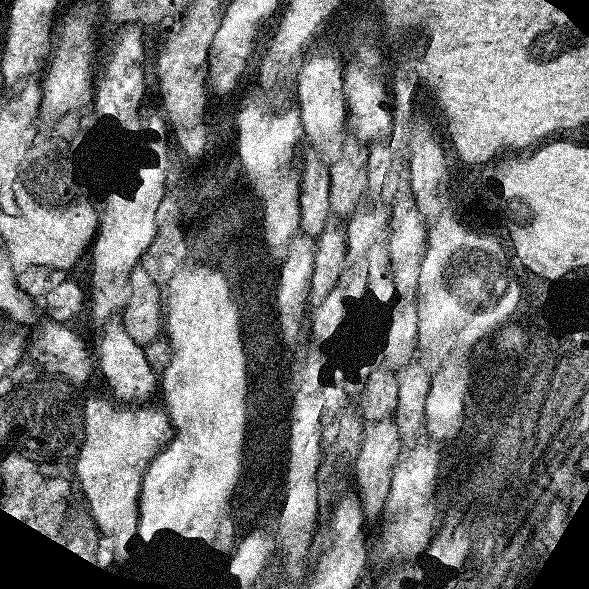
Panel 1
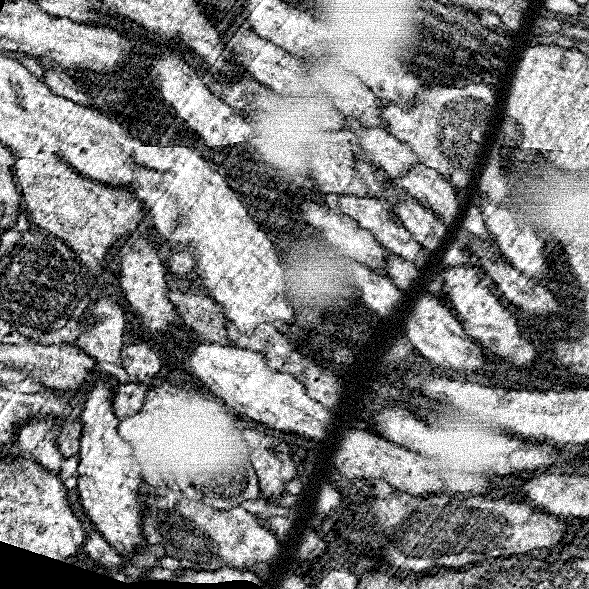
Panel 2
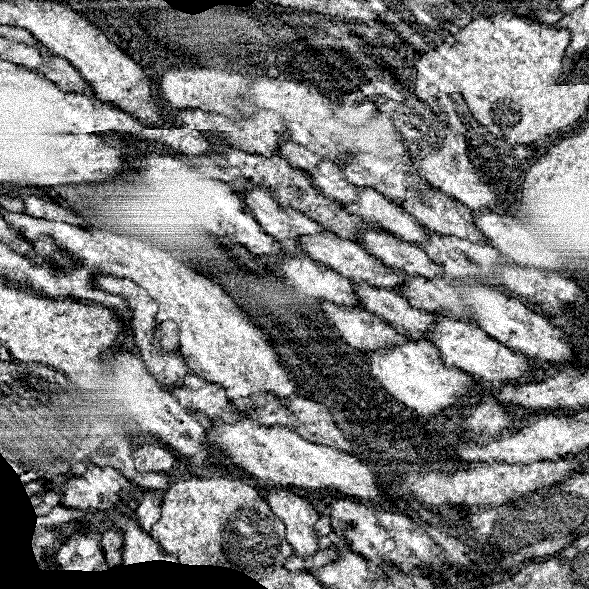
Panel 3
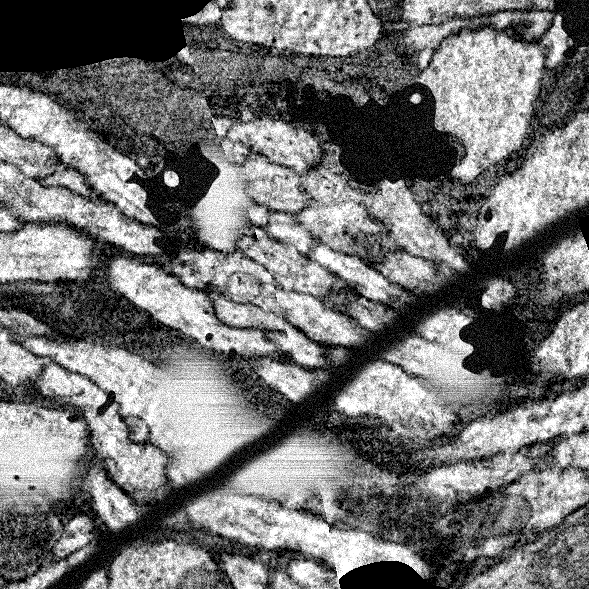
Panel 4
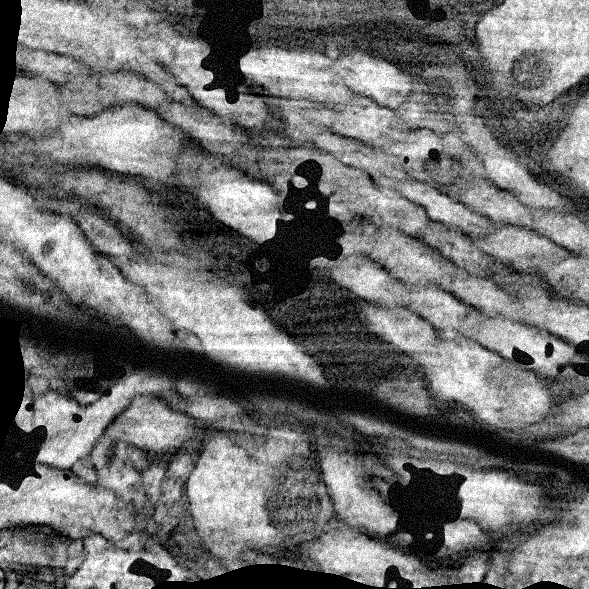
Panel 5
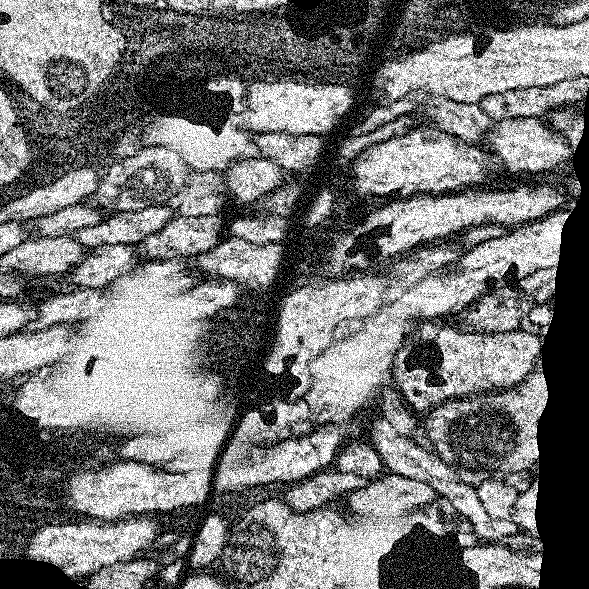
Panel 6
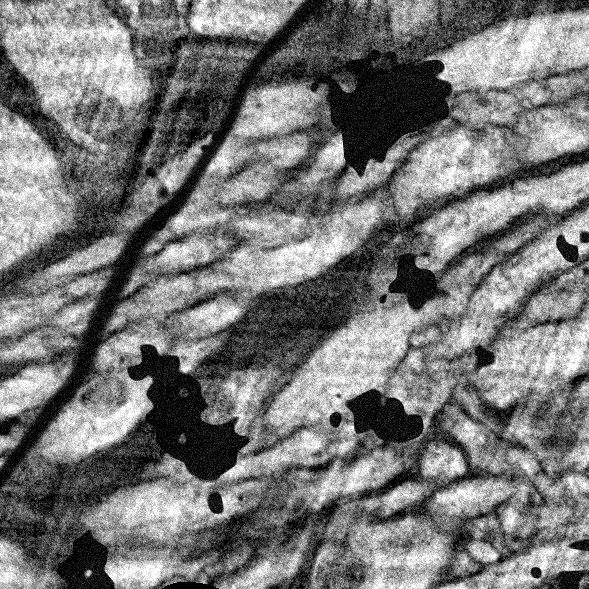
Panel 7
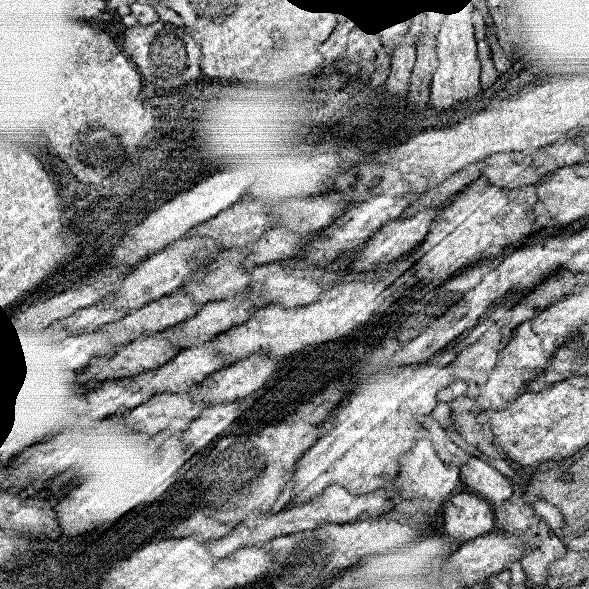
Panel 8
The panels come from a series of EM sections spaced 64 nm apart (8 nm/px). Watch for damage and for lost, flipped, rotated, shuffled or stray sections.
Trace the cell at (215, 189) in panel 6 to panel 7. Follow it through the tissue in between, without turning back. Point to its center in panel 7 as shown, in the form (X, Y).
(203, 211)

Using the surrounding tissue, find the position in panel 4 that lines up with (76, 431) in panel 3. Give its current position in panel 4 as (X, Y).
(45, 535)

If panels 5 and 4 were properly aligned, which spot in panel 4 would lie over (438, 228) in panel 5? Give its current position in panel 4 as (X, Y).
(374, 309)

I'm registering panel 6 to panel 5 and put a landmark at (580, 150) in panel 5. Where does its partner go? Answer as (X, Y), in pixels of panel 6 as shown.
(11, 152)

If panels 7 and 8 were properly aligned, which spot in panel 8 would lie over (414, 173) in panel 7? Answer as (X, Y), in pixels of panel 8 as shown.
(448, 232)

